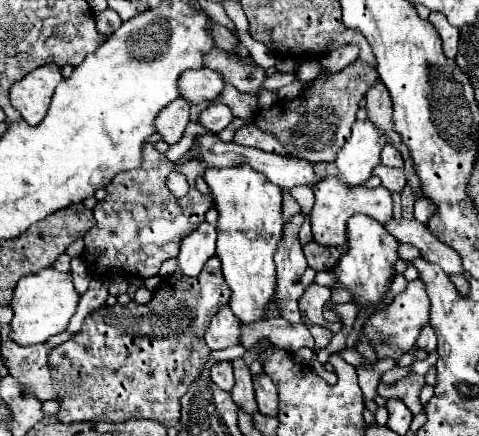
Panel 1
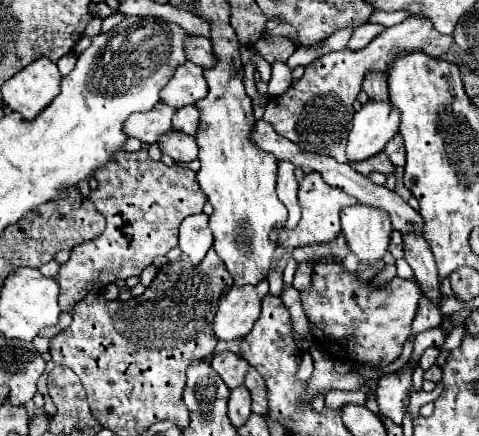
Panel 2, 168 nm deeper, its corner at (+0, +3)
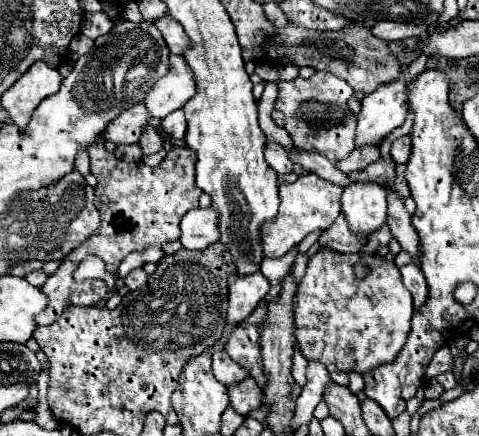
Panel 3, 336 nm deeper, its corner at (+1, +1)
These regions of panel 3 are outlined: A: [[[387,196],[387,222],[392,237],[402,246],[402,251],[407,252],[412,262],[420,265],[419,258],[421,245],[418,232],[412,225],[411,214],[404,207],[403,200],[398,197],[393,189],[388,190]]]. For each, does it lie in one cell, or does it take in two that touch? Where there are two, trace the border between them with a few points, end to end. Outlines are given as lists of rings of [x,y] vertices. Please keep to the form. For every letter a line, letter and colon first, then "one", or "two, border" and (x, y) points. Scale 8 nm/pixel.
A: one

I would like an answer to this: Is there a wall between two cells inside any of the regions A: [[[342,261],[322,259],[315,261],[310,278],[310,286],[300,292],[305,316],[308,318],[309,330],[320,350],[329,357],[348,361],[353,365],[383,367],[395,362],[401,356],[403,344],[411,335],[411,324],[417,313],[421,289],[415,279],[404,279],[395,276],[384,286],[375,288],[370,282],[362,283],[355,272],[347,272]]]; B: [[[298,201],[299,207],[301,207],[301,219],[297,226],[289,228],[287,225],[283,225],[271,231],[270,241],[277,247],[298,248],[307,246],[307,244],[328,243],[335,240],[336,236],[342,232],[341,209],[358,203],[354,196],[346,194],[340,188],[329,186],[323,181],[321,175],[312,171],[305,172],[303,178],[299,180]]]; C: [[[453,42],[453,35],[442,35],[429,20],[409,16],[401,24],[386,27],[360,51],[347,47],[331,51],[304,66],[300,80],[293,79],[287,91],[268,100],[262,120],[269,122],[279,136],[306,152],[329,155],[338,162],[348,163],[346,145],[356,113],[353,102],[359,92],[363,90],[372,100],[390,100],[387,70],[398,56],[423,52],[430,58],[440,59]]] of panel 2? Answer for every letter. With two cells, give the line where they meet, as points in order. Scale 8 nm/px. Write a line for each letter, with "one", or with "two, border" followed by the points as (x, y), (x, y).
A: one
B: one
C: two, border (386, 70), (369, 70), (363, 76), (360, 83), (362, 89)

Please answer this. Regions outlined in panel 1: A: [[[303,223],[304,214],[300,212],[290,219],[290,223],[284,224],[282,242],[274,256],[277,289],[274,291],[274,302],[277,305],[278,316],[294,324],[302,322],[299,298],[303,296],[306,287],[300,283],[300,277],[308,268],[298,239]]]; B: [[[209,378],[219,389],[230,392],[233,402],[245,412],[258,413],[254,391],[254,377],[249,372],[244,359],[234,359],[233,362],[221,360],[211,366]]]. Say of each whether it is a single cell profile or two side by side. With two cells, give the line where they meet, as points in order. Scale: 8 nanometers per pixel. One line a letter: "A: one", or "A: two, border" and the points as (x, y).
A: one
B: two, border (232, 362), (234, 383), (230, 392)

